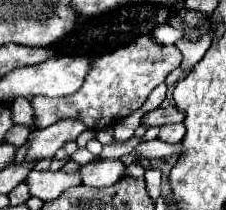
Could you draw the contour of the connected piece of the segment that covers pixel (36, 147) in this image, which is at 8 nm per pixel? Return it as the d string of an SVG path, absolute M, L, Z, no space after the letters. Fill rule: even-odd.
M74 118L60 120L54 126L48 126L48 128L42 128L42 130L34 130L28 138L30 150L28 150L26 160L52 158L58 148L62 148L70 140L76 140L84 130L88 130L84 126L84 122L74 120Z

